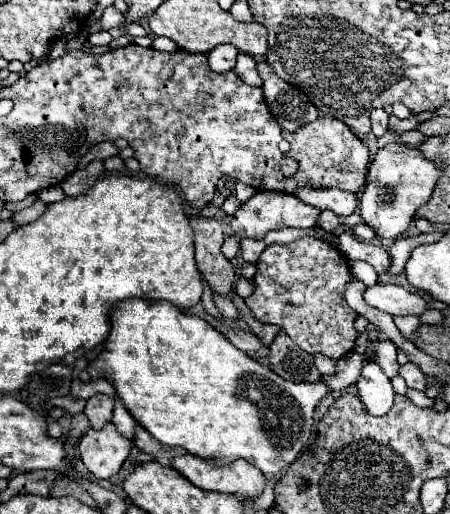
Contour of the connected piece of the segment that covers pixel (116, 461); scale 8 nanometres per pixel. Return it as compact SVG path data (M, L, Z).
M111 423L101 431L89 429L77 445L79 461L97 479L113 477L127 459L129 451L131 441L121 437Z

